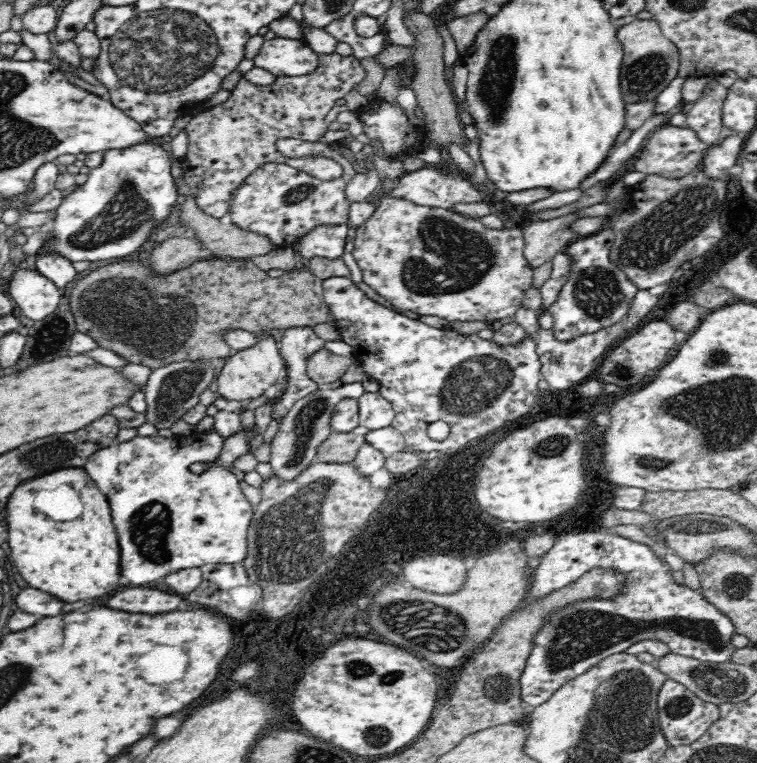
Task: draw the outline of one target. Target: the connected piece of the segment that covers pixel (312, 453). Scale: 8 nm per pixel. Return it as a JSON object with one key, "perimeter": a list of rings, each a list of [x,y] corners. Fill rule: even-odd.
{"perimeter":[[[361,382],[341,384],[338,387],[320,385],[316,392],[310,392],[305,398],[298,400],[280,422],[276,437],[270,444],[269,463],[274,474],[282,480],[296,479],[316,462],[316,448],[324,443],[332,434],[331,419],[338,403],[344,398],[360,399],[365,393]]]}

